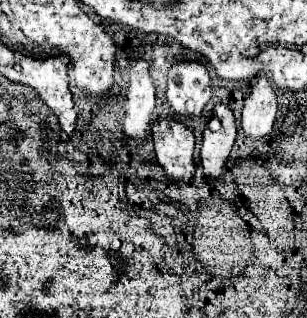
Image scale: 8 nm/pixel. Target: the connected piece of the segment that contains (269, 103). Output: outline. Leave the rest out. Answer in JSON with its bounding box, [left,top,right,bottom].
[241,75,277,139]

